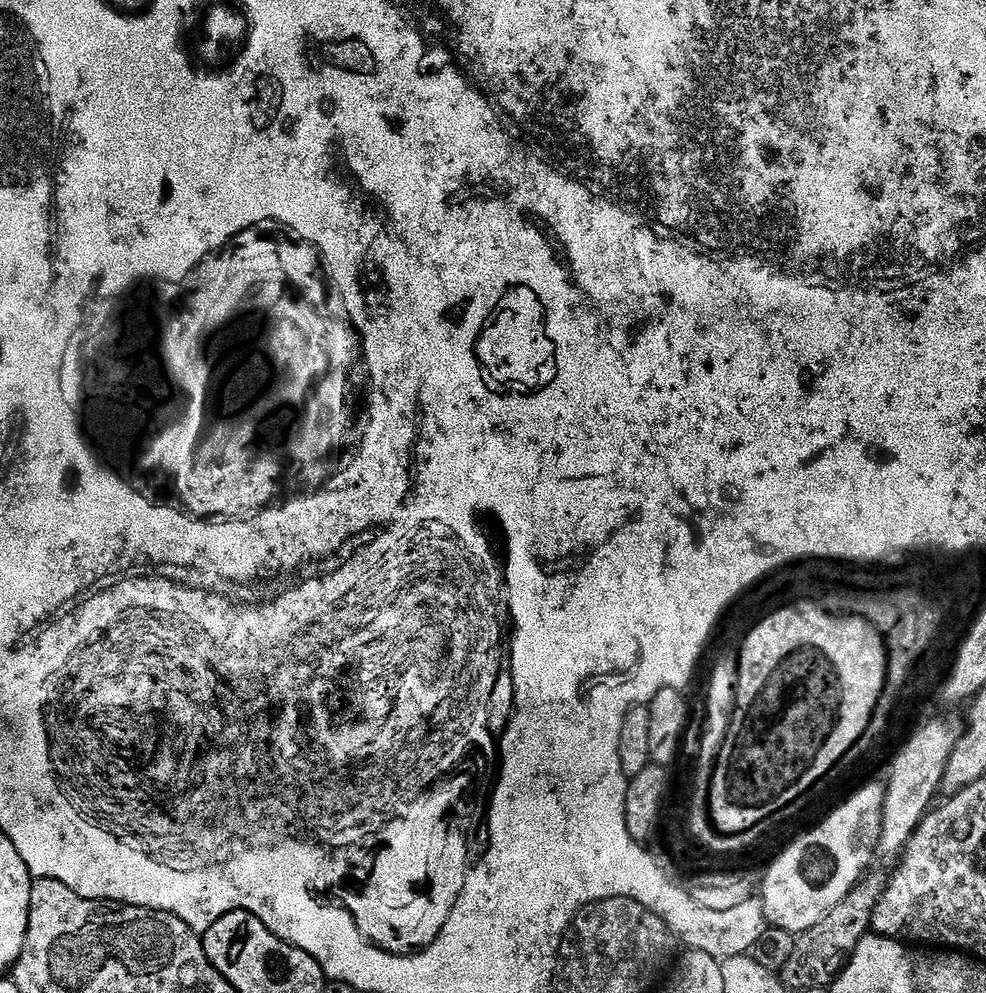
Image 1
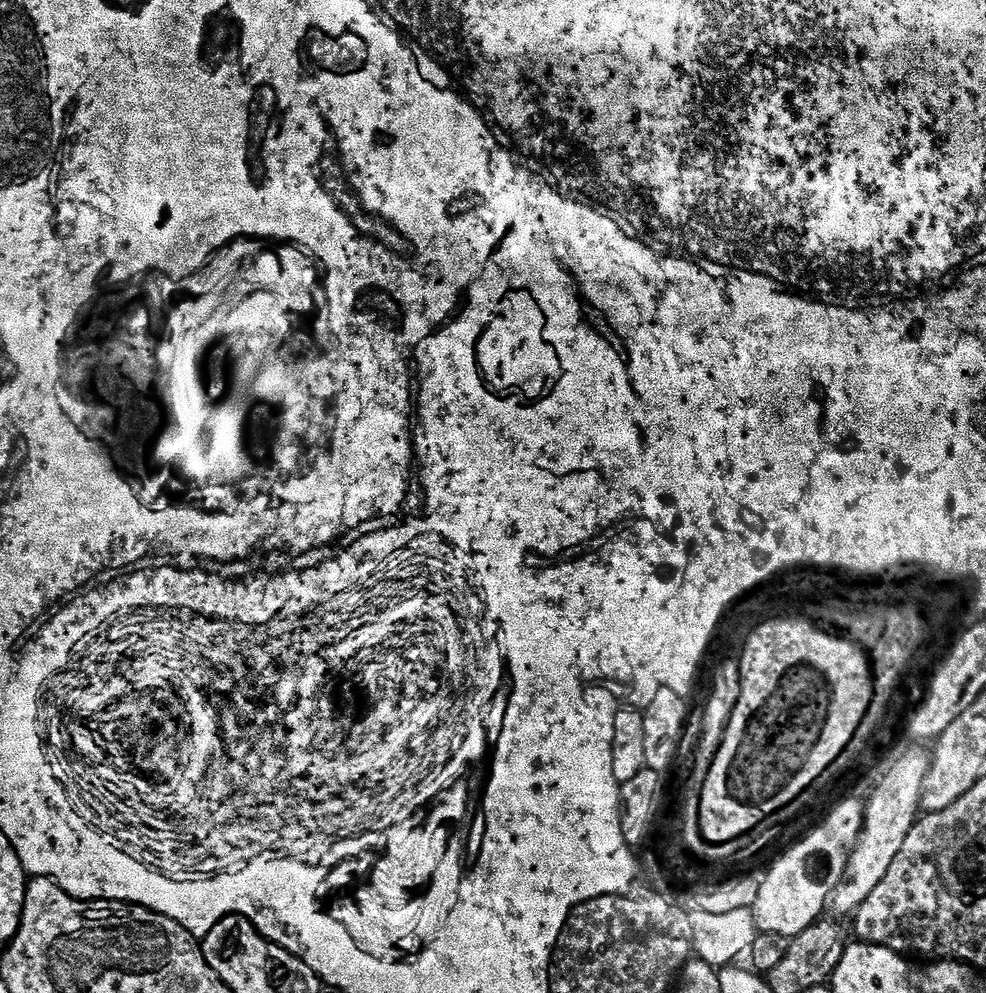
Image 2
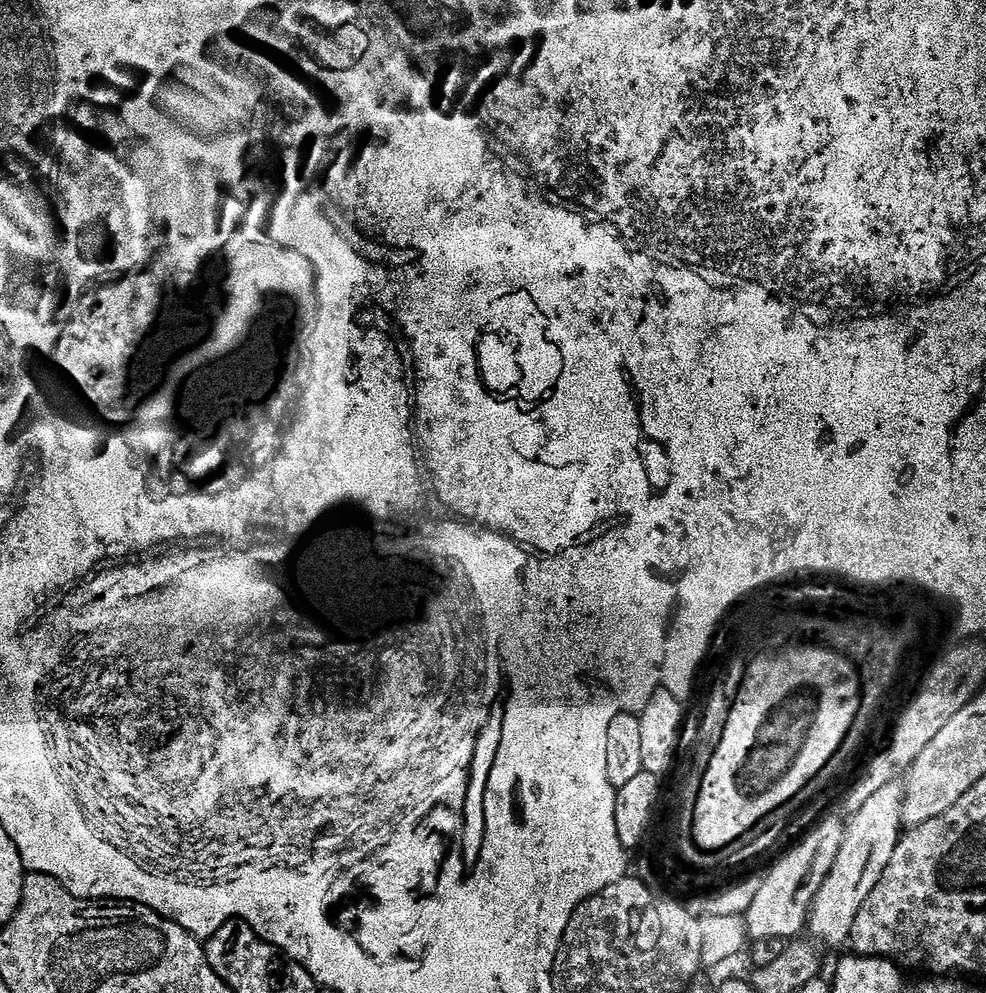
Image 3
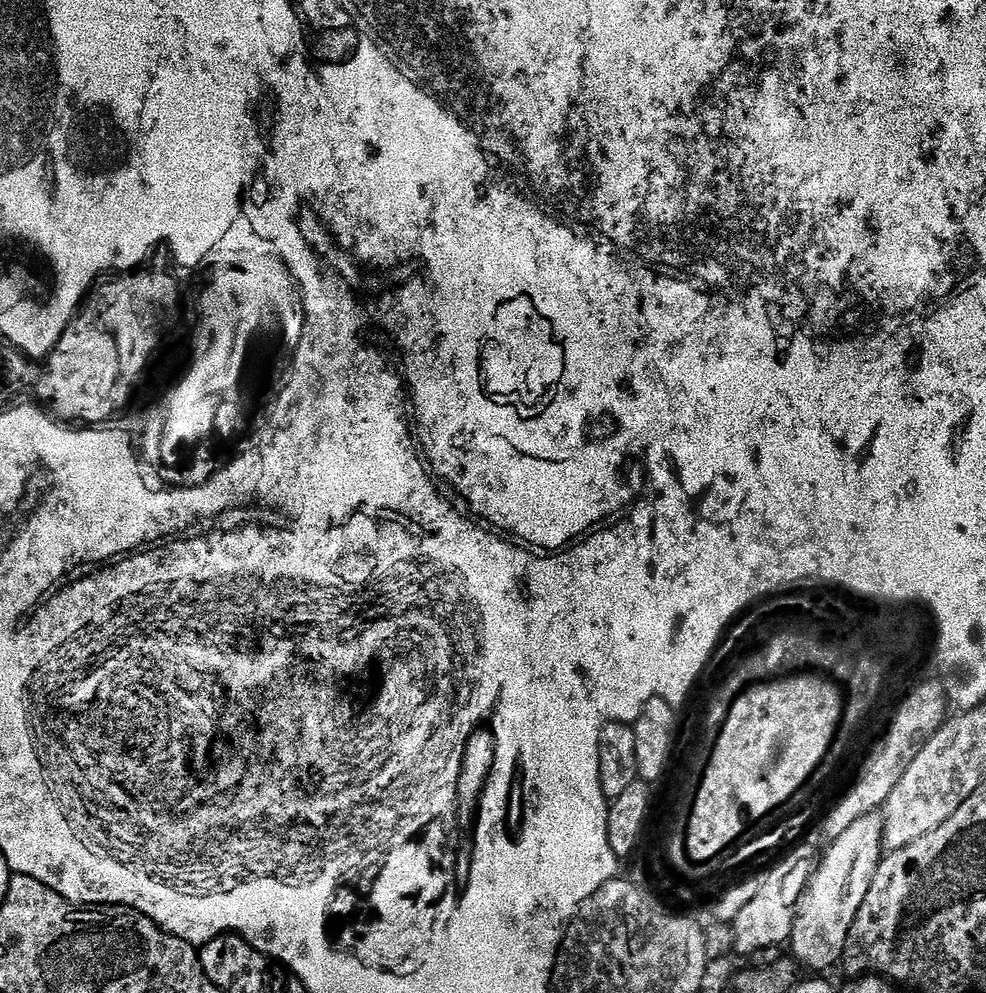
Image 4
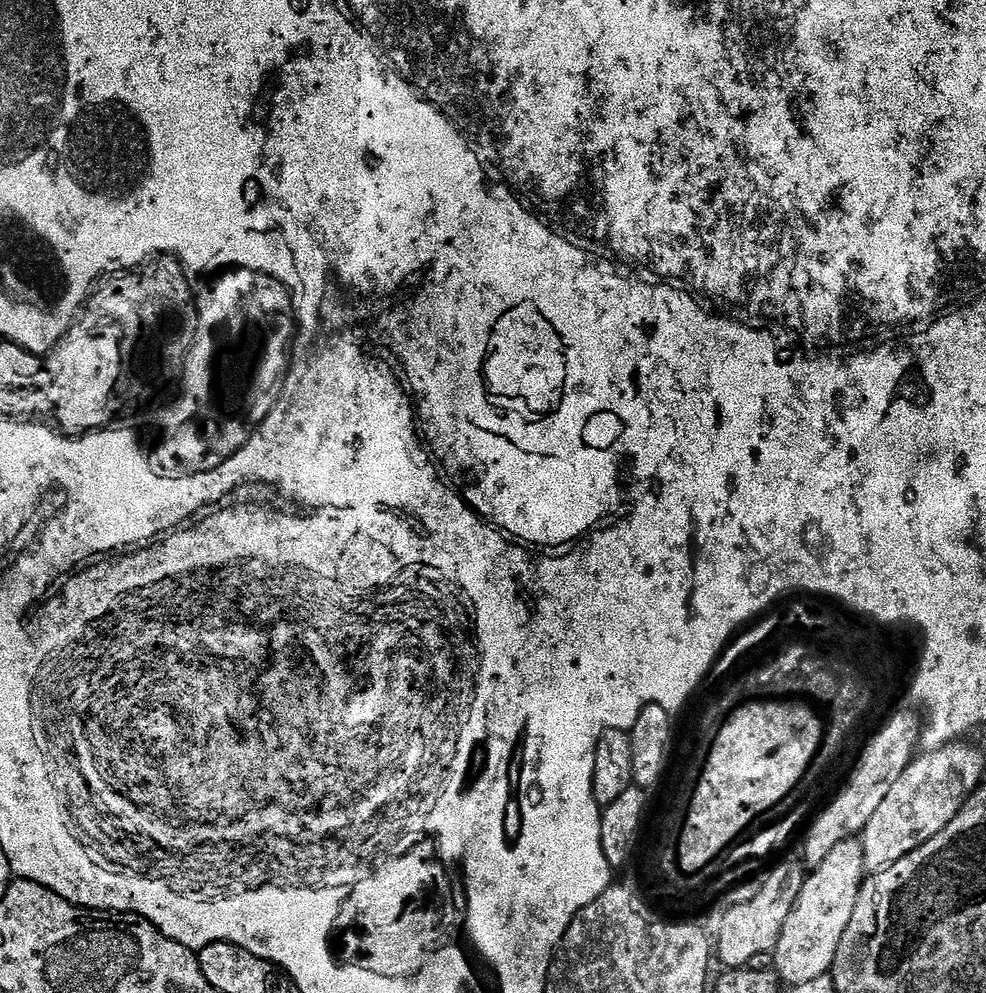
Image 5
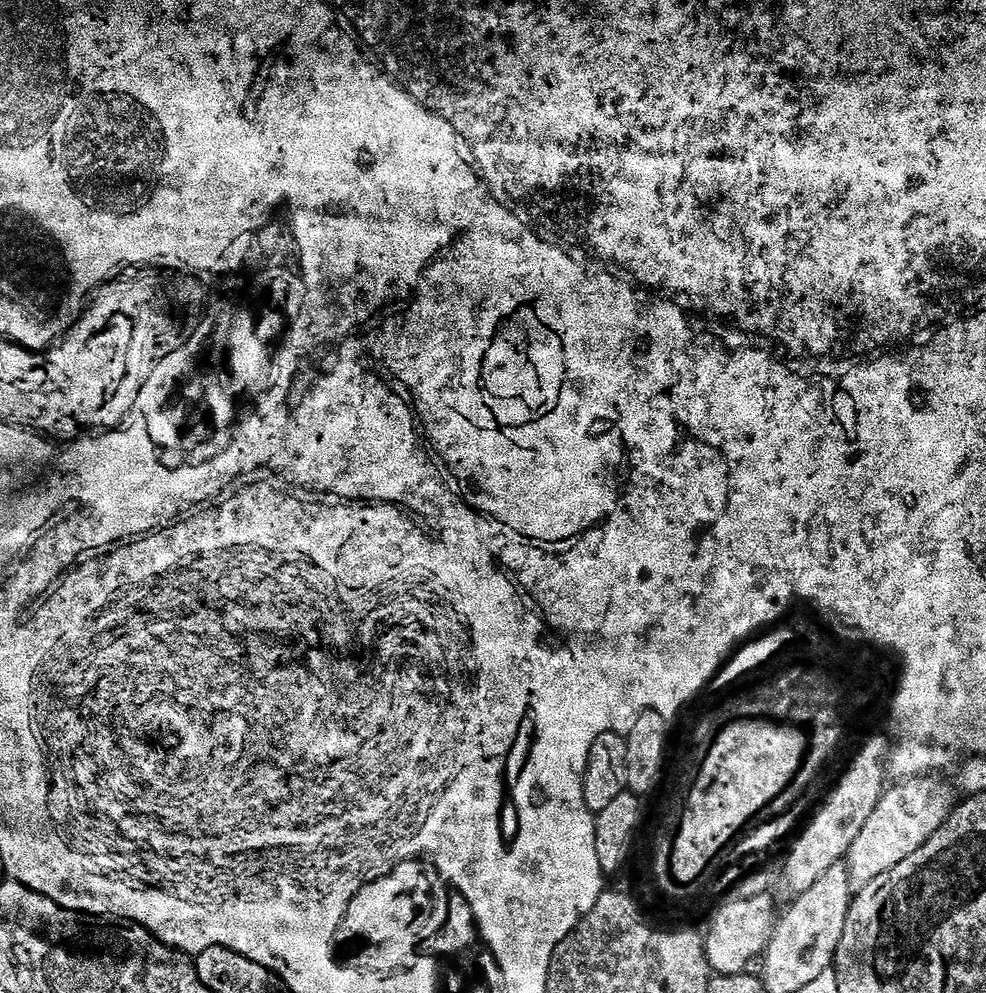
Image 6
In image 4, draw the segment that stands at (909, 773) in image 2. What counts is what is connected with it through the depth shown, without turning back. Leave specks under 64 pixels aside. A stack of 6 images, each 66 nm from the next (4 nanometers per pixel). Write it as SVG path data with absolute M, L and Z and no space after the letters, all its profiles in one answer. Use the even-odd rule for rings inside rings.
M881 811L863 815L840 834L819 859L807 890L800 896L789 936L791 955L799 965L814 970L828 968L841 961L850 926L870 890L870 882L884 856L884 818Z

